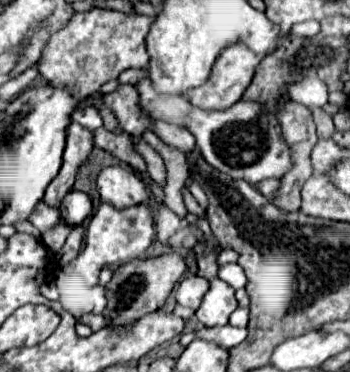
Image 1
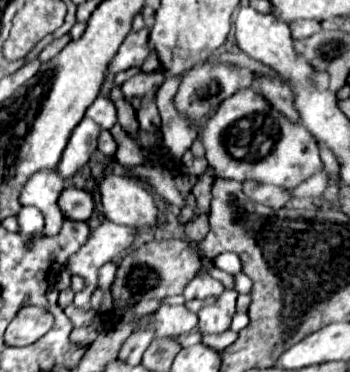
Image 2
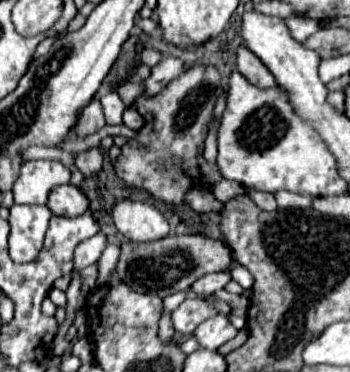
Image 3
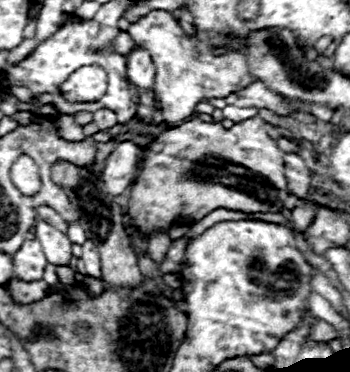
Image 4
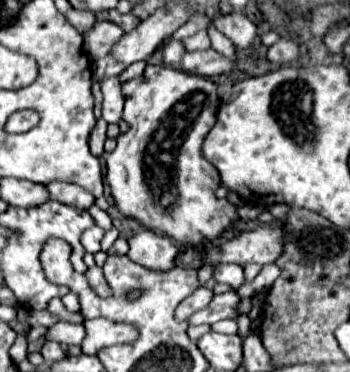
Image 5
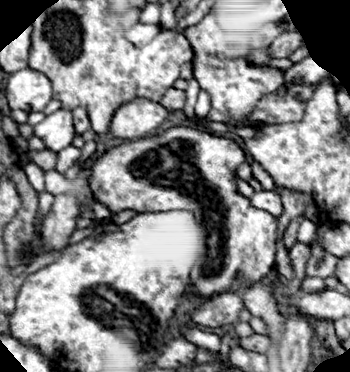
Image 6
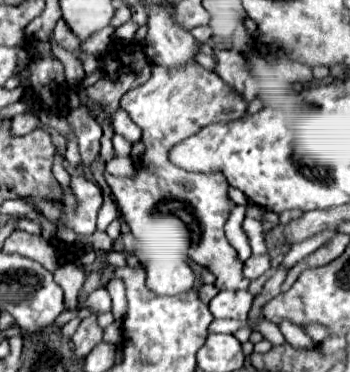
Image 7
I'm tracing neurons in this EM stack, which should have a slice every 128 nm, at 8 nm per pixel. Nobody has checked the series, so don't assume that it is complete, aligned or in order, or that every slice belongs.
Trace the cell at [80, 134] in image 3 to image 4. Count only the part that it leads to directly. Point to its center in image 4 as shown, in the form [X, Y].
[255, 95]

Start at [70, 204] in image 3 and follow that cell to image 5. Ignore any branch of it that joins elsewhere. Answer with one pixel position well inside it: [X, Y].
[21, 194]

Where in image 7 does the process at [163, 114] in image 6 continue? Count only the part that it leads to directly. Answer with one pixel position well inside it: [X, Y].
[168, 274]

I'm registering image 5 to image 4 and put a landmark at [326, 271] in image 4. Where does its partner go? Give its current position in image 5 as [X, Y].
[289, 55]

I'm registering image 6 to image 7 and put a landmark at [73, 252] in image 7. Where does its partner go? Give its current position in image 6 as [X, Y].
[209, 69]

